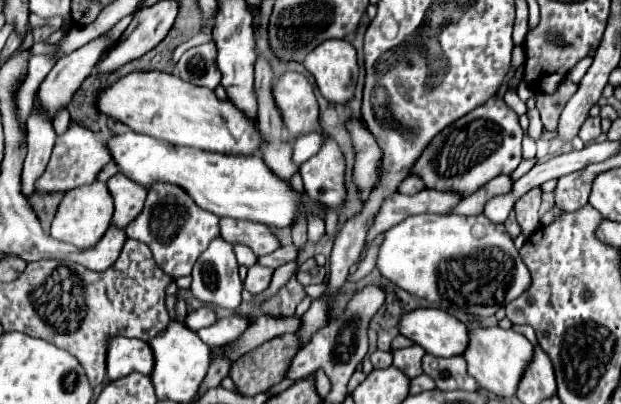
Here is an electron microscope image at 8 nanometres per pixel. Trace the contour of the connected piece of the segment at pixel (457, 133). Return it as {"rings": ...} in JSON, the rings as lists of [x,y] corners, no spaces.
{"rings":[[[491,98],[437,134],[411,174],[421,174],[427,188],[469,196],[499,174],[513,174],[521,162],[521,138],[523,128],[517,114],[503,100]]]}

